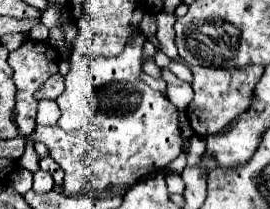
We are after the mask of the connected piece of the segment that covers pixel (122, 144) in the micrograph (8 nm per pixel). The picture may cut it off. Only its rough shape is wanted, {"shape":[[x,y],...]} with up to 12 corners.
{"shape":[[145,35],[79,71],[91,125],[33,139],[65,193],[133,185],[179,157],[177,107],[139,77]]}

